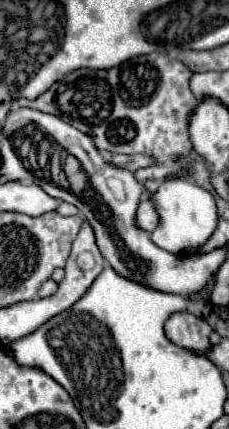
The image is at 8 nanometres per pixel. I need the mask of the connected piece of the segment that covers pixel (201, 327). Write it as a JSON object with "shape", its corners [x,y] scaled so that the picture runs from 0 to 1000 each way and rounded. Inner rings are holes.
{"shape":[[[760,727],[725,751],[725,783],[803,811],[830,811],[865,825],[917,816],[917,774],[926,760],[900,741],[865,741],[830,727]]]}

